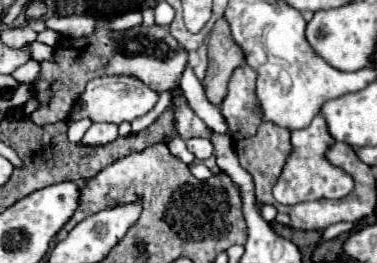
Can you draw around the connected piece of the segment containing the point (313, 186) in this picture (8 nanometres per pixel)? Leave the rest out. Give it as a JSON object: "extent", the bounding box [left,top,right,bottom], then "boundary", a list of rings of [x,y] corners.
{"extent":[273,116,353,206],"boundary":[[[315,116],[307,128],[291,132],[291,144],[293,144],[293,154],[289,156],[283,174],[279,176],[273,188],[273,198],[279,204],[293,206],[307,200],[345,198],[353,190],[353,178],[345,174],[341,168],[335,168],[325,160],[325,150],[333,144],[333,138],[329,136],[323,116]]]}

